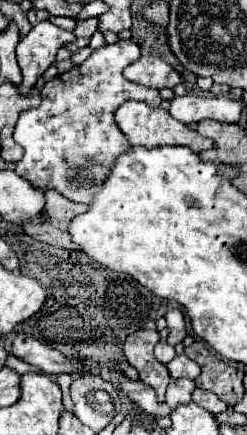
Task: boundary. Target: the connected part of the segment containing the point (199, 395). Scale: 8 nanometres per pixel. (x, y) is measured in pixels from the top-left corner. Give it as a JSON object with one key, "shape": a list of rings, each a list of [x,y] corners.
{"shape":[[[196,389],[196,391],[192,393],[192,401],[194,401],[194,403],[198,403],[200,407],[208,409],[208,411],[210,411],[210,413],[214,413],[214,415],[224,413],[224,411],[228,409],[228,405],[226,405],[224,401],[220,401],[216,393],[206,391],[206,389]]]}

